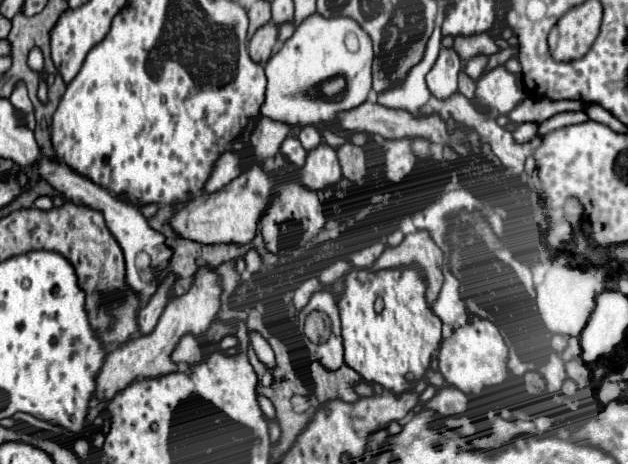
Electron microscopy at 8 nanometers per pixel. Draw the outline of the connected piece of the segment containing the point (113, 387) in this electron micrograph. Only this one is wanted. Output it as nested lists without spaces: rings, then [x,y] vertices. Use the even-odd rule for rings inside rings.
[[[204,269],[204,277],[196,277],[196,285],[192,285],[186,295],[168,301],[156,329],[148,337],[134,337],[128,343],[108,353],[108,361],[104,361],[104,369],[100,369],[100,377],[96,377],[96,387],[98,387],[96,397],[112,399],[120,389],[128,387],[136,379],[160,377],[178,371],[178,365],[172,363],[170,359],[172,349],[186,333],[202,335],[216,319],[218,309],[220,309],[220,289],[216,289],[216,271]]]

